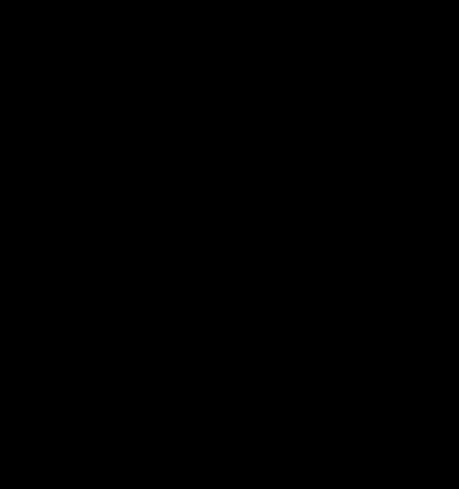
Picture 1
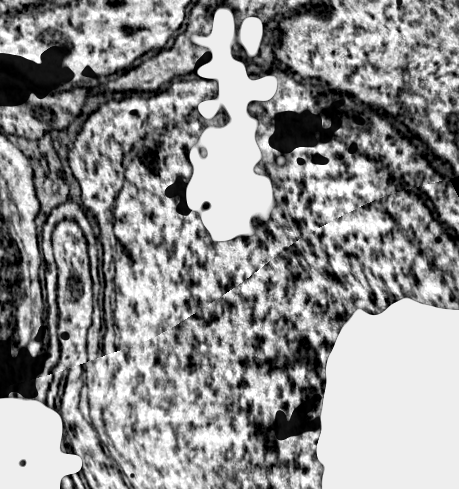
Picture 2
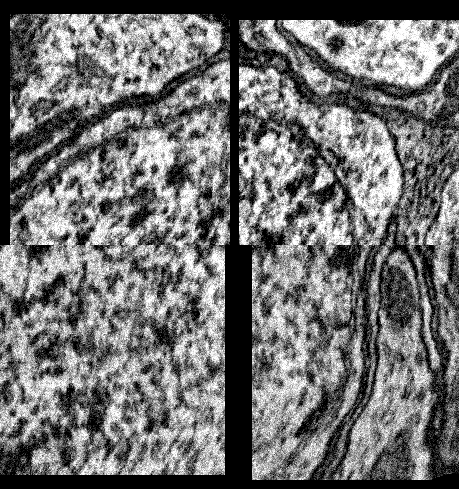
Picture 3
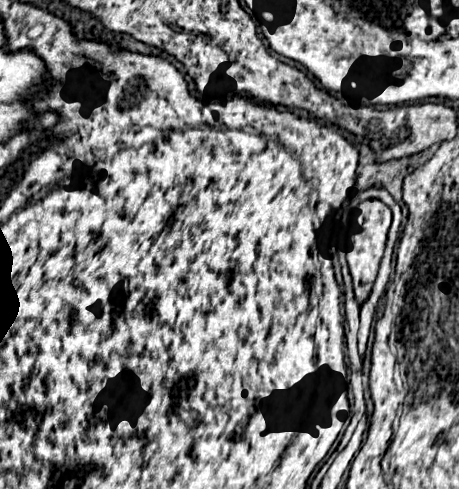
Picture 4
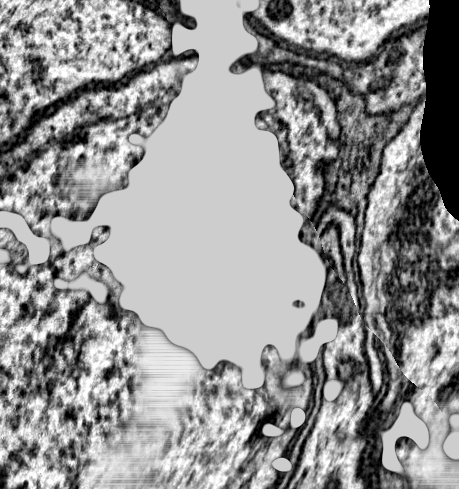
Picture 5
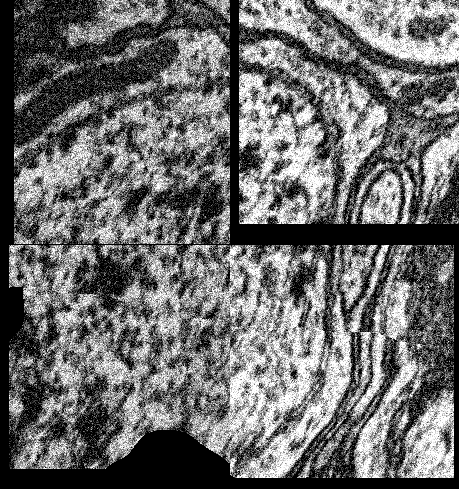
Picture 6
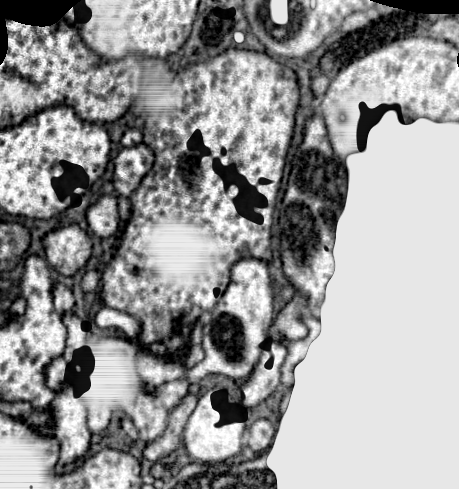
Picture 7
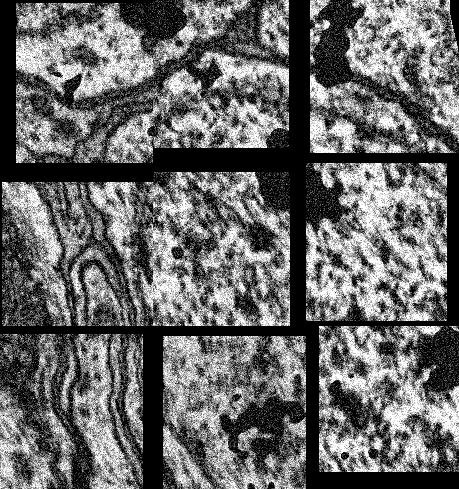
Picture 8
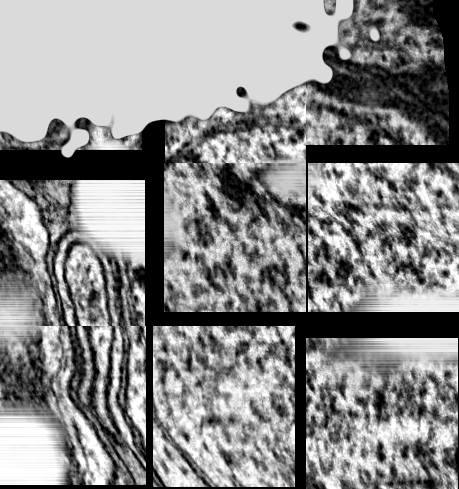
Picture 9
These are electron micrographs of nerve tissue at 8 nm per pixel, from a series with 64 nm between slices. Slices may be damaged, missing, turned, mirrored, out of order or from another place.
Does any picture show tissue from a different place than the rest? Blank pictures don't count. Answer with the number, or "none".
7

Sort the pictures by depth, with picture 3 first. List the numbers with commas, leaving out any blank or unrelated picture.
3, 5, 8, 2, 9, 6, 4

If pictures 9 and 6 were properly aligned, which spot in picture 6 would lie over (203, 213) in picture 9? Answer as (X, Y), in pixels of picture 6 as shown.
(282, 181)

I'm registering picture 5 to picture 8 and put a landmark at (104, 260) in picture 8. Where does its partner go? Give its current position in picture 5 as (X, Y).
(322, 206)

